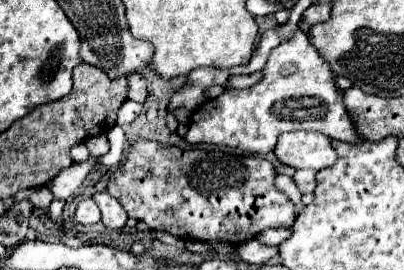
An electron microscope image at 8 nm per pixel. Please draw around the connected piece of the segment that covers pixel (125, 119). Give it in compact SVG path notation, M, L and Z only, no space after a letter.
M127 99L123 105L121 105L121 109L119 109L119 117L117 117L117 125L129 125L133 119L137 119L139 115L141 115L141 111L143 111L143 105L141 103L135 103L135 101L131 101L131 99Z

